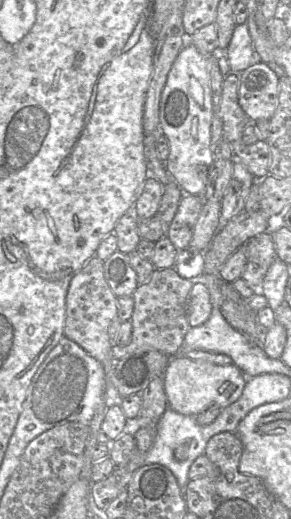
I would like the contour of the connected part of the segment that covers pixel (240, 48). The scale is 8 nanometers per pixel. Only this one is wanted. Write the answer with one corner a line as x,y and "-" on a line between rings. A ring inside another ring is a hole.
246,23
235,26
231,41
224,53
232,72
242,72
260,62

